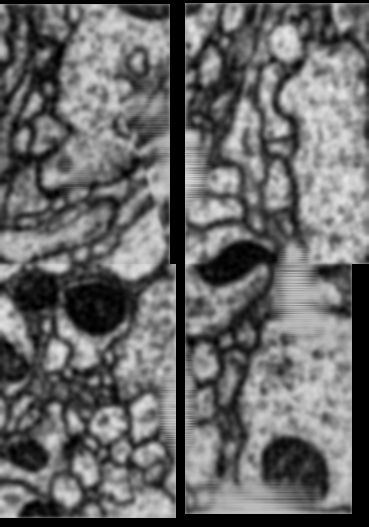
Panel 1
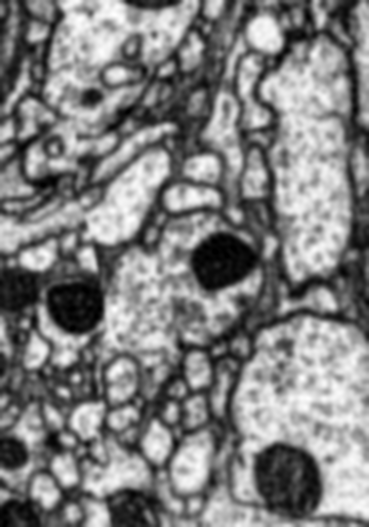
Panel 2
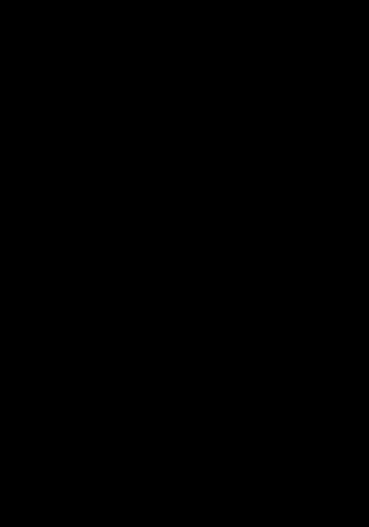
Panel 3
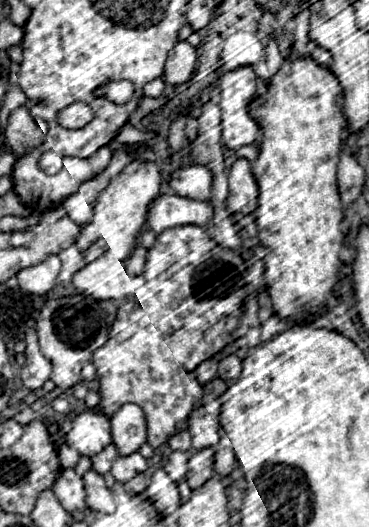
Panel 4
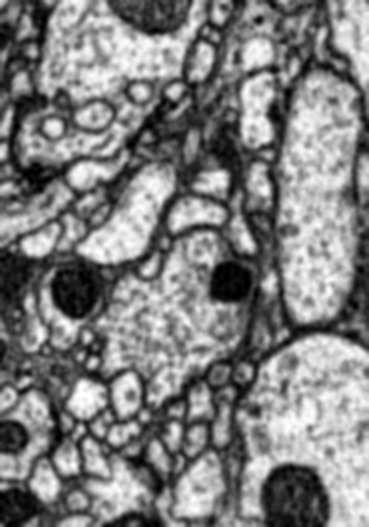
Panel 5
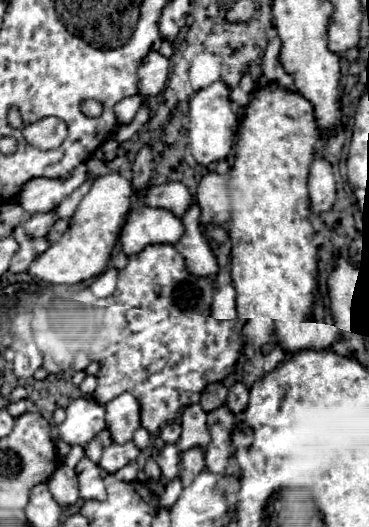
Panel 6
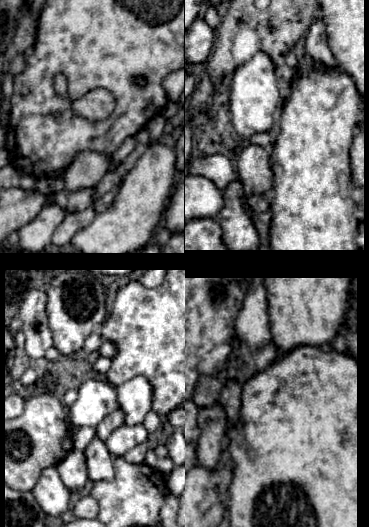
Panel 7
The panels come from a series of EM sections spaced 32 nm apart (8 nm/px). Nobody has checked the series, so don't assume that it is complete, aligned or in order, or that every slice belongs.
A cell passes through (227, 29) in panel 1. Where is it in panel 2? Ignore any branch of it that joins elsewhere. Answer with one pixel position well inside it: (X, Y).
(216, 2)

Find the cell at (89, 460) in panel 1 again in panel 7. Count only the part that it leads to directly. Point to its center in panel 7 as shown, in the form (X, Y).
(73, 471)

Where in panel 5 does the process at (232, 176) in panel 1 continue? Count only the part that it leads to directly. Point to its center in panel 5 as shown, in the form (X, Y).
(219, 183)

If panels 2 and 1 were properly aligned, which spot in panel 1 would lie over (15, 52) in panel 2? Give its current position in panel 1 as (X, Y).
(25, 68)

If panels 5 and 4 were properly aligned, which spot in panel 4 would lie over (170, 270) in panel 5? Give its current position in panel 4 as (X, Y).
(155, 269)

